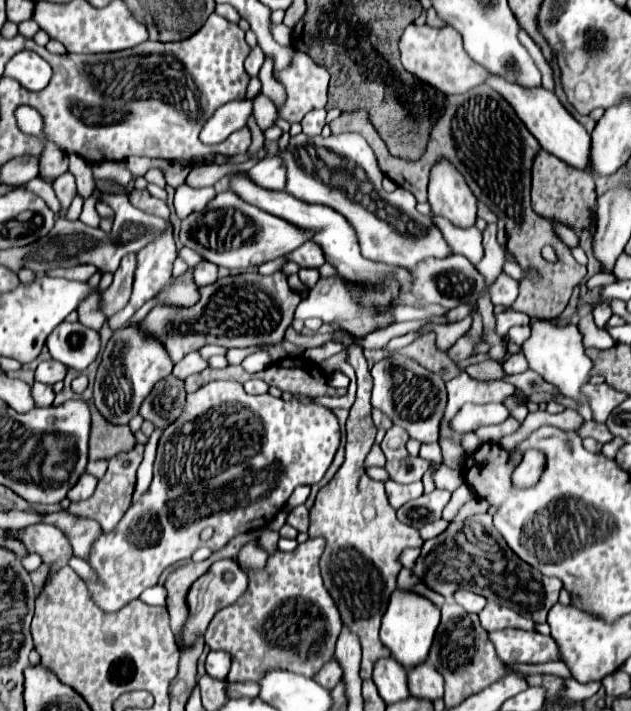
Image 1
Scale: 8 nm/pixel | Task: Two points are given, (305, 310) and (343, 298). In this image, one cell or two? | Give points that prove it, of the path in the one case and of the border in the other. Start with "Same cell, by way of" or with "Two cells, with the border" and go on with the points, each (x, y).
Same cell, by way of (324, 306)

